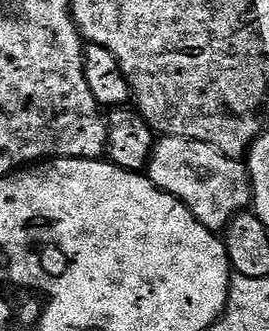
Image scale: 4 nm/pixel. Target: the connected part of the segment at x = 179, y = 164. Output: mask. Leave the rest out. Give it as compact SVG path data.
M167 135L153 144L153 156L147 168L149 180L168 195L173 195L209 231L224 232L232 219L250 206L253 186L241 159L227 157L203 141Z

